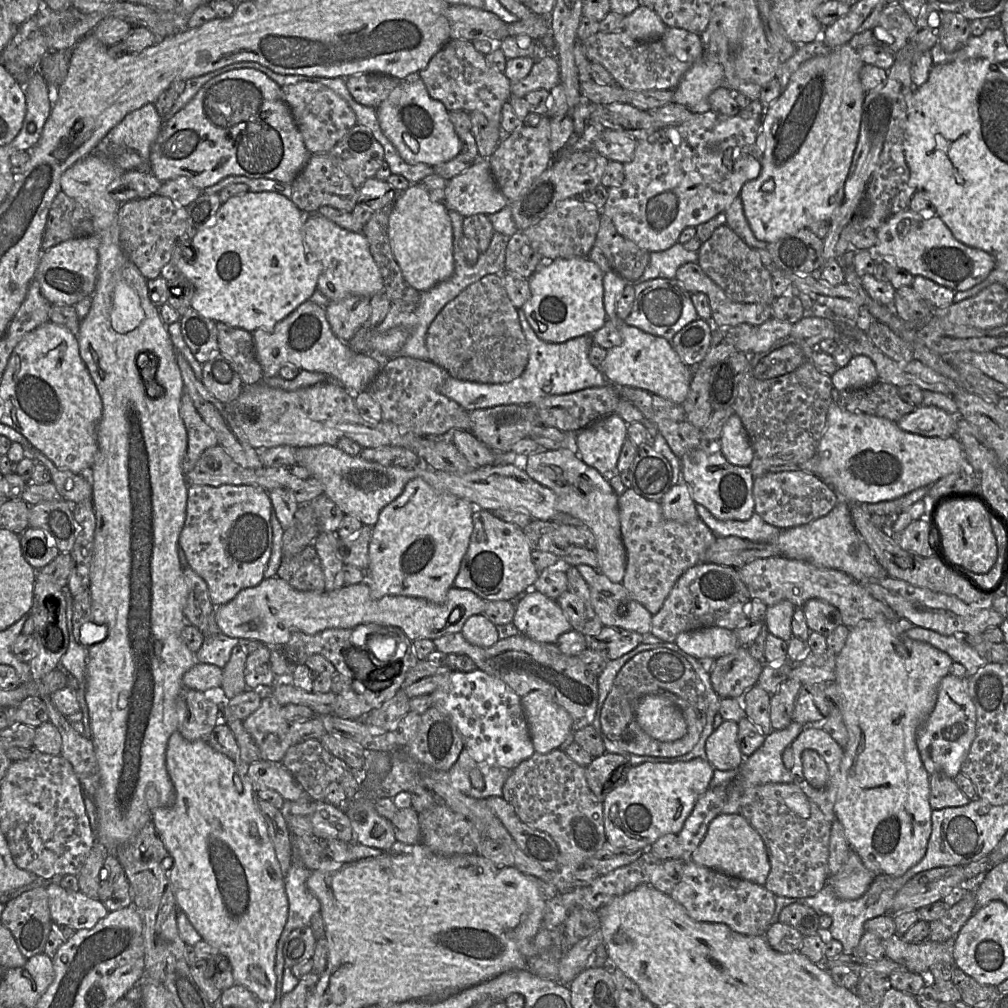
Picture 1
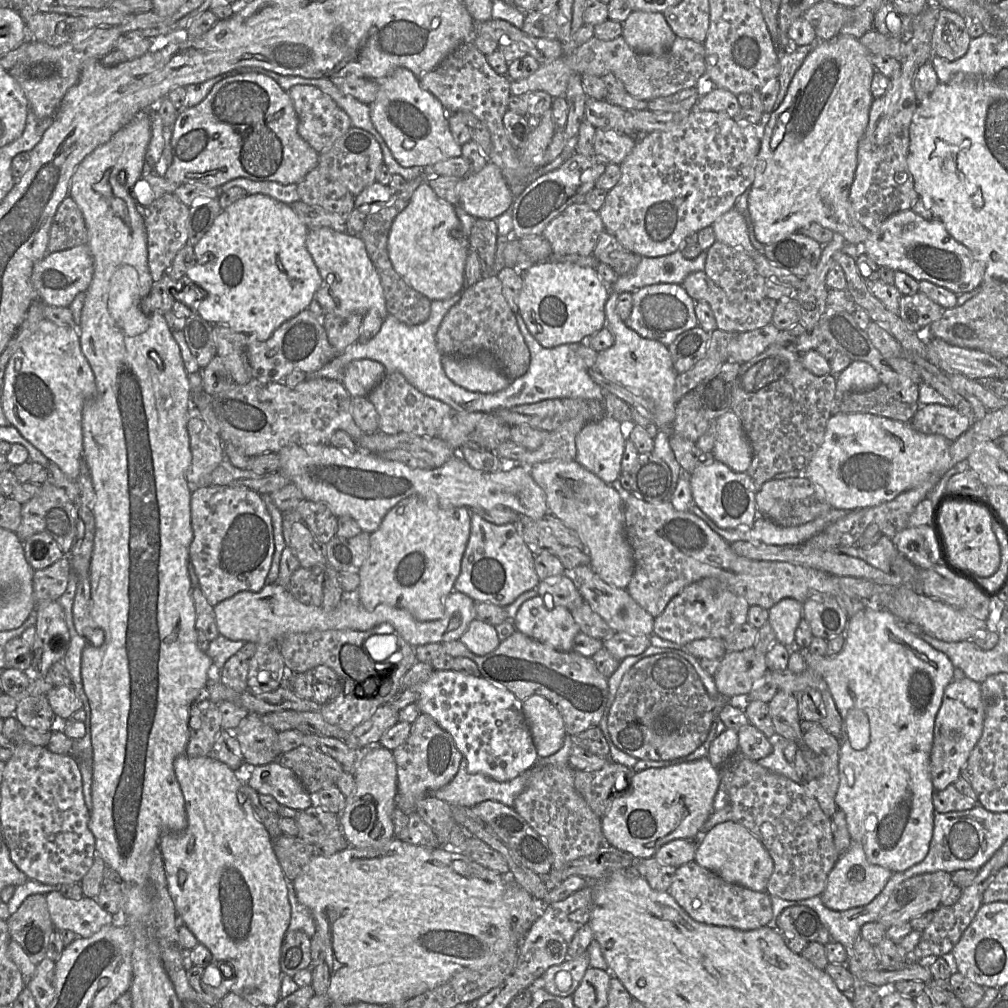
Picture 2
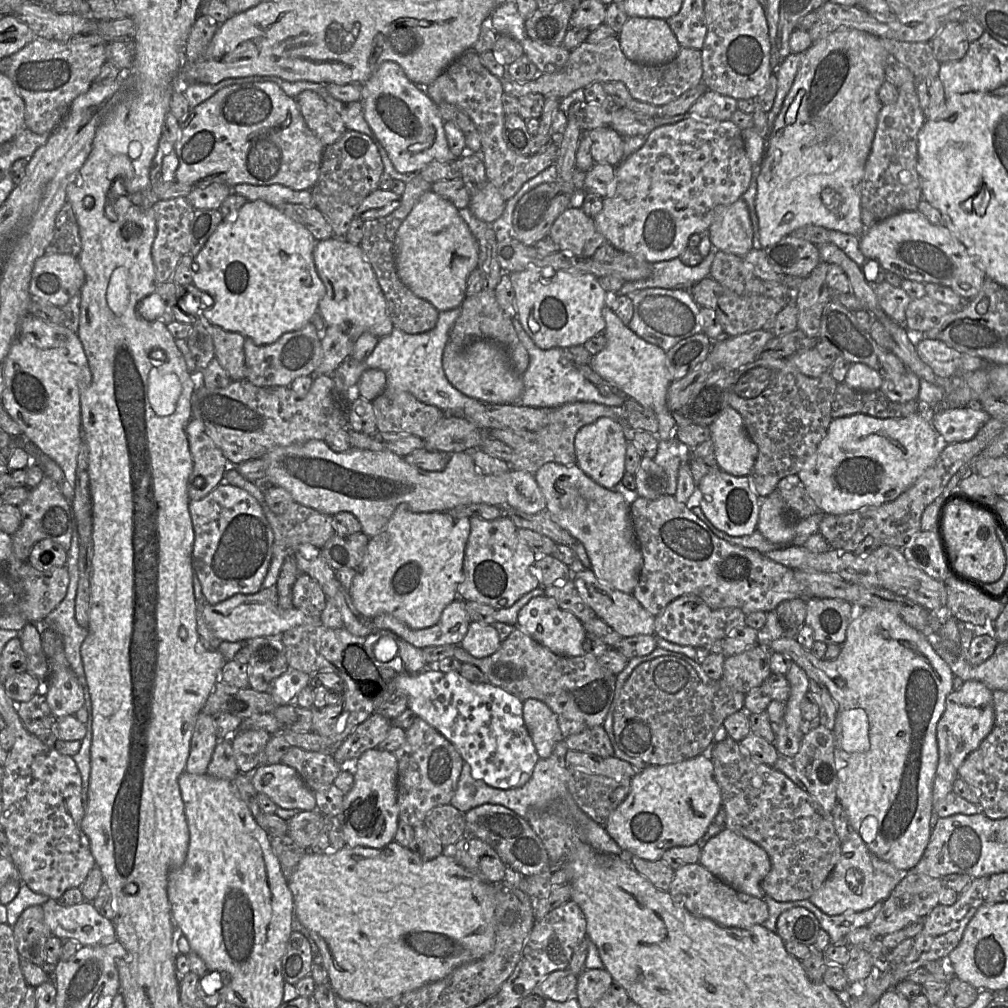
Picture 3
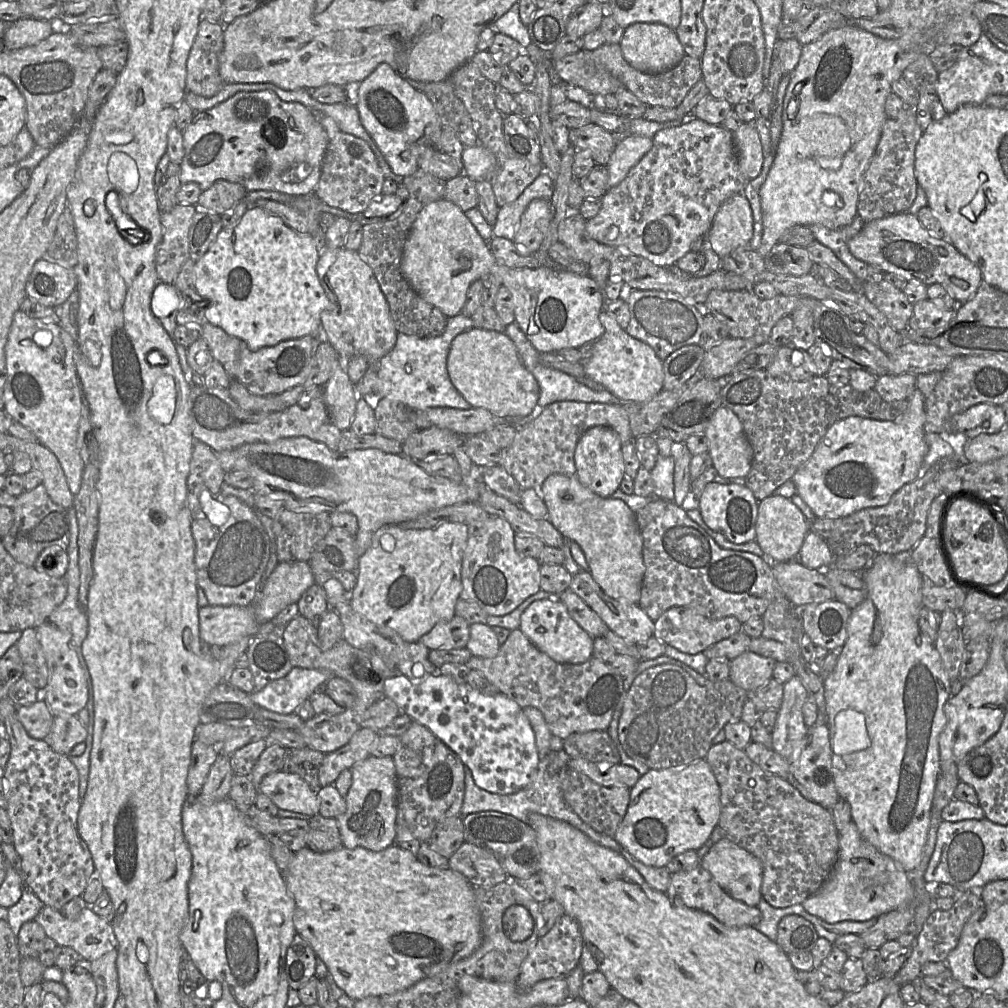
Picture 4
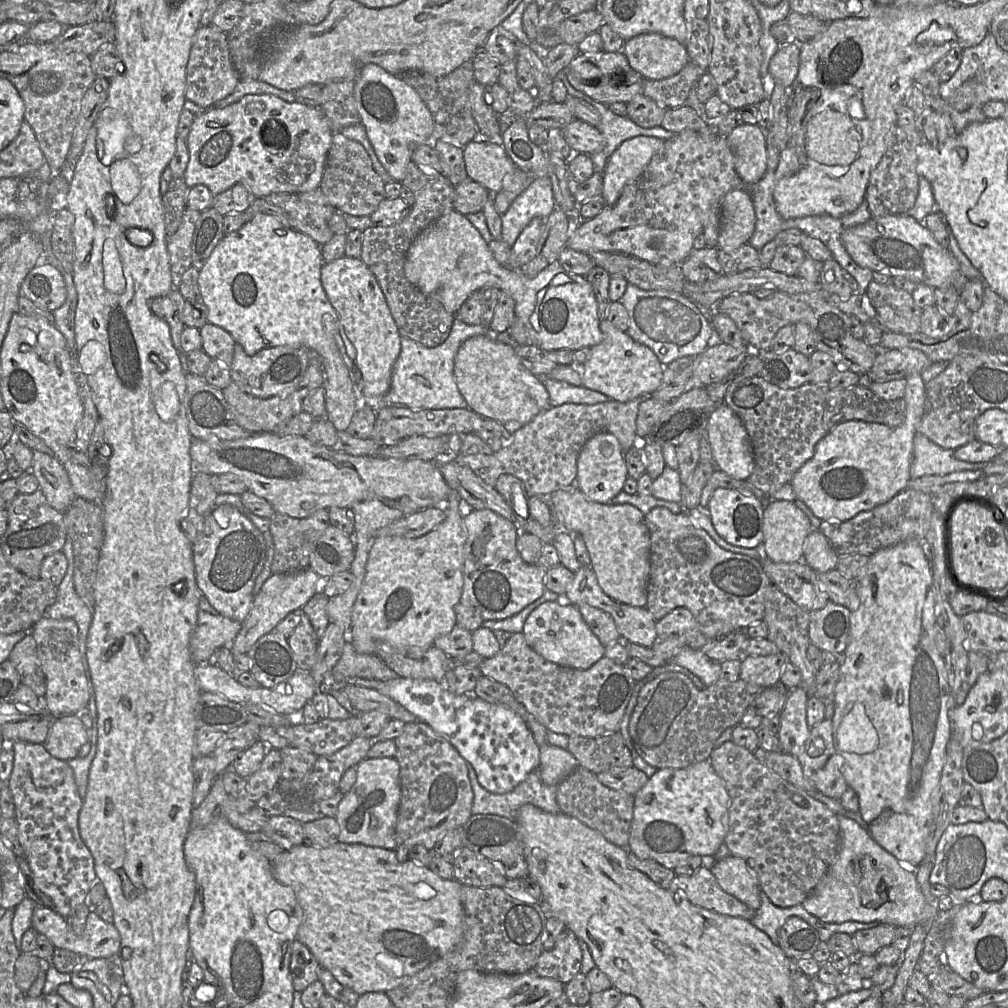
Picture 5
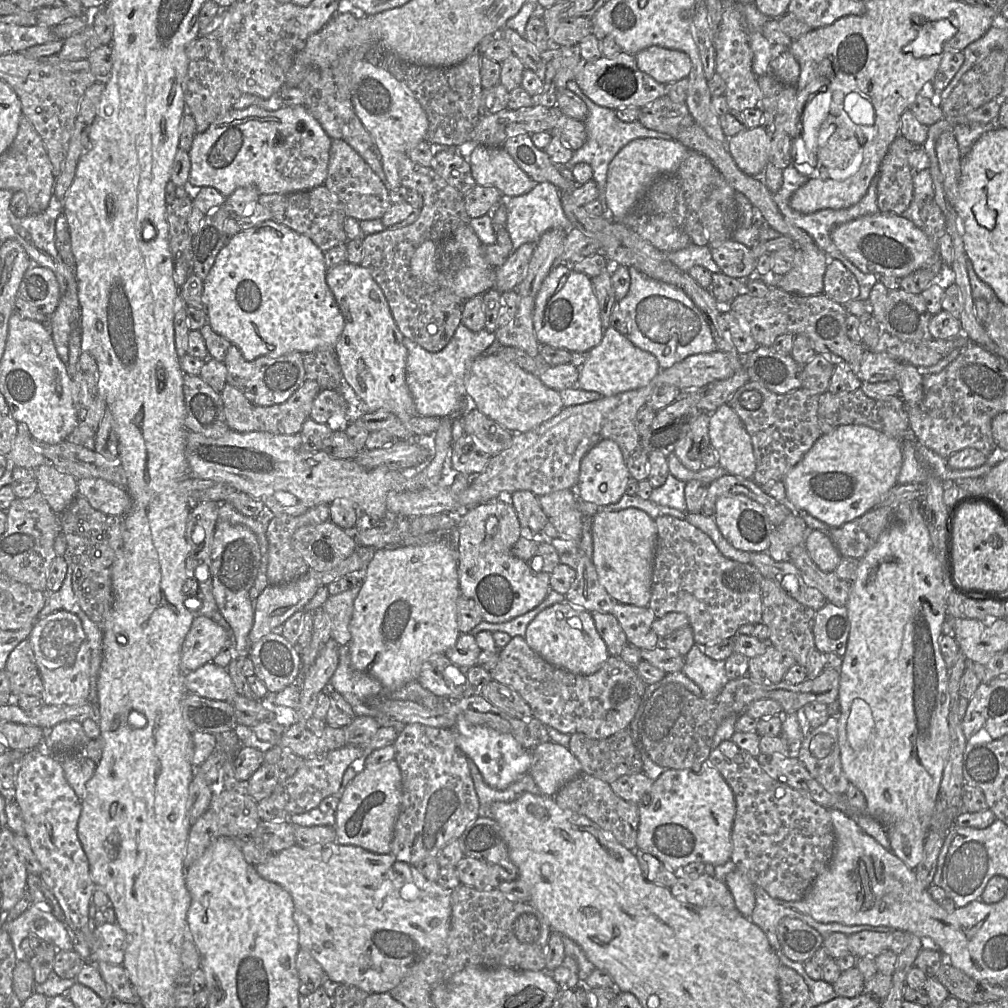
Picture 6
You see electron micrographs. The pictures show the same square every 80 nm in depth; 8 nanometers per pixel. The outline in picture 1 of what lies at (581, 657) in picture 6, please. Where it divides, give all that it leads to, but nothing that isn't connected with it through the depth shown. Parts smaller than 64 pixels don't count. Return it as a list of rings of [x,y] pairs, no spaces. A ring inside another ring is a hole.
[[[533,588],[525,591],[525,596],[518,602],[512,623],[522,634],[534,641],[556,644],[558,638],[572,630],[571,624],[566,619],[561,607],[556,600],[536,591]]]

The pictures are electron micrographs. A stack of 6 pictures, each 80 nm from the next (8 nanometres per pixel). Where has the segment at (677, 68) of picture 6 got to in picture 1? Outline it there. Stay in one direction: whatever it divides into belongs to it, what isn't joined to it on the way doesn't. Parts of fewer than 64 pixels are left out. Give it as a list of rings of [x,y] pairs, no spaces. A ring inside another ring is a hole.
[[[640,5],[627,16],[624,30],[636,40],[651,41],[660,38],[666,28],[652,6]]]

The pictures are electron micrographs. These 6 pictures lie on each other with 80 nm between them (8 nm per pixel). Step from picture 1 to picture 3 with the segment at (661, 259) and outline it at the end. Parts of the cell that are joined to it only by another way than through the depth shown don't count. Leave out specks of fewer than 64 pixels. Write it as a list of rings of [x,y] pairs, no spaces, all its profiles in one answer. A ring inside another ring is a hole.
[[[711,245],[711,252],[700,264],[690,267],[684,265],[680,258],[652,263],[649,278],[624,282],[617,295],[633,295],[645,288],[681,288],[689,290],[695,283],[710,274],[711,264],[718,250]]]

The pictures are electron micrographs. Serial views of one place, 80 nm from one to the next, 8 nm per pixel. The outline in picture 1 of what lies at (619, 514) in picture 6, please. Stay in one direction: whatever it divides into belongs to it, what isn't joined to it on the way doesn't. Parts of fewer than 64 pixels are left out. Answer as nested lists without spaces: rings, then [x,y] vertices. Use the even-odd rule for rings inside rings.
[[[567,449],[542,450],[528,455],[527,474],[551,489],[557,497],[557,509],[561,513],[580,519],[596,539],[595,553],[598,571],[614,583],[622,583],[626,570],[626,551],[621,537],[619,496],[608,479],[596,468],[586,464],[581,457]]]

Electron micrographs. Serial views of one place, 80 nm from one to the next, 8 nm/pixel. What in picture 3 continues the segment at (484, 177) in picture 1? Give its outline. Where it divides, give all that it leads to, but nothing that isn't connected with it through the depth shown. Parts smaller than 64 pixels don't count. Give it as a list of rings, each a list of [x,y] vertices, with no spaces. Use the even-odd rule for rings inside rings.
[[[487,181],[483,188],[471,195],[468,208],[478,219],[491,224],[502,215],[506,202],[498,188]]]

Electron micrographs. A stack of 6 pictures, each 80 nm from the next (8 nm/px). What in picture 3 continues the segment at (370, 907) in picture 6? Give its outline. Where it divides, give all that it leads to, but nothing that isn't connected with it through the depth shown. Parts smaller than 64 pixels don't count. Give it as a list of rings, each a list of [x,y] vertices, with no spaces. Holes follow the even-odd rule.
[[[395,840],[382,848],[346,846],[328,854],[315,854],[308,850],[288,880],[288,885],[293,895],[296,916],[319,949],[333,991],[344,1000],[355,1000],[369,1006],[396,997],[444,978],[459,965],[482,958],[492,951],[495,945],[494,883],[484,881],[476,873],[458,864],[448,852],[432,860],[424,860]]]

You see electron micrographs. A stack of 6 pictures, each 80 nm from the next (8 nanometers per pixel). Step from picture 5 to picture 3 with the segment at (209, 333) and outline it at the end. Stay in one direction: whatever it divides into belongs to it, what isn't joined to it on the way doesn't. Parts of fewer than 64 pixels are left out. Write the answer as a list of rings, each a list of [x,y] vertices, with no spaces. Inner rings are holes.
[[[204,317],[201,322],[211,334],[214,342],[215,357],[228,372],[232,381],[245,378],[245,337],[237,332],[231,332],[220,326],[211,324]]]

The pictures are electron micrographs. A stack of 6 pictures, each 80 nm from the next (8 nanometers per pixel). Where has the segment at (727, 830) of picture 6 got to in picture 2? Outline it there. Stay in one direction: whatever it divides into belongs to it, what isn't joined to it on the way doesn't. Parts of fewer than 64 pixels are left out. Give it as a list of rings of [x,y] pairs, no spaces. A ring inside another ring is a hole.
[[[708,757],[666,767],[651,767],[636,772],[631,778],[628,789],[611,803],[610,809],[602,819],[603,834],[611,845],[632,853],[636,858],[652,858],[664,844],[674,839],[695,840],[697,834],[714,811],[714,798],[720,786],[720,771],[712,765]]]

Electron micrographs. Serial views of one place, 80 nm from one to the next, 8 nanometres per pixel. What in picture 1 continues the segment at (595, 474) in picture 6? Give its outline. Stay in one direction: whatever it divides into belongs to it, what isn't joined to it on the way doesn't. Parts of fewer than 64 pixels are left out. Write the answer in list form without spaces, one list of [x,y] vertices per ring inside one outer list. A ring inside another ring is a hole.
[[[616,413],[600,418],[578,432],[578,455],[610,479],[615,474],[623,444],[628,438],[627,426],[627,422]]]

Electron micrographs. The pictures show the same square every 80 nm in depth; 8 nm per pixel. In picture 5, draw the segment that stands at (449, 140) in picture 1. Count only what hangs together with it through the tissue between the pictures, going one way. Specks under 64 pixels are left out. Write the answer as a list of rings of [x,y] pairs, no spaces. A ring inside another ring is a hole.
[[[368,63],[360,69],[354,96],[361,123],[378,159],[389,175],[401,182],[406,177],[413,151],[432,141],[434,121],[429,109],[411,86],[374,63]]]

